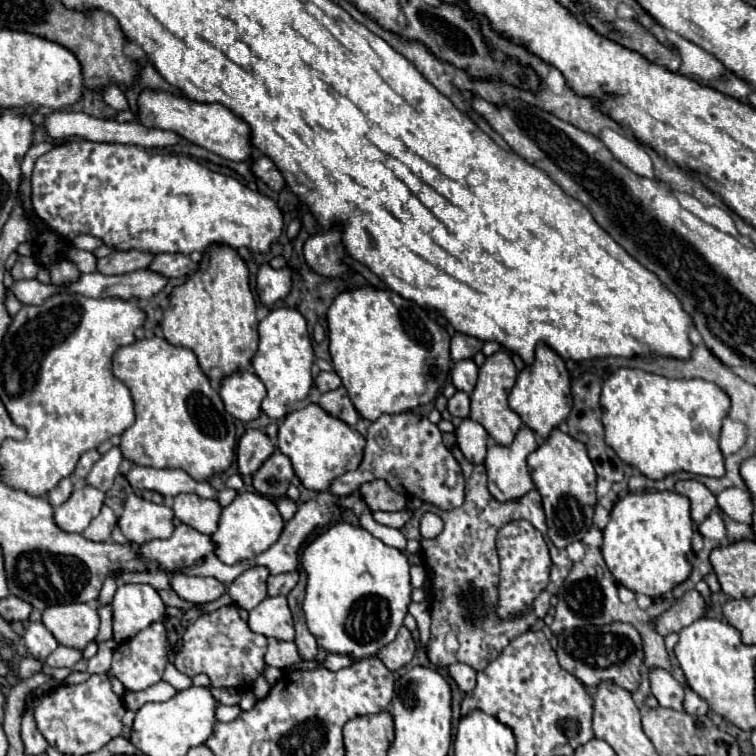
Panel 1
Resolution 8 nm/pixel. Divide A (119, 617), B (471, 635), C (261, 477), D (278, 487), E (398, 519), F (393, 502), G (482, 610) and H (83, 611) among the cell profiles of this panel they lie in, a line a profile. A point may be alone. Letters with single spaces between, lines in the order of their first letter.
A
B G
C D
E
F
H

